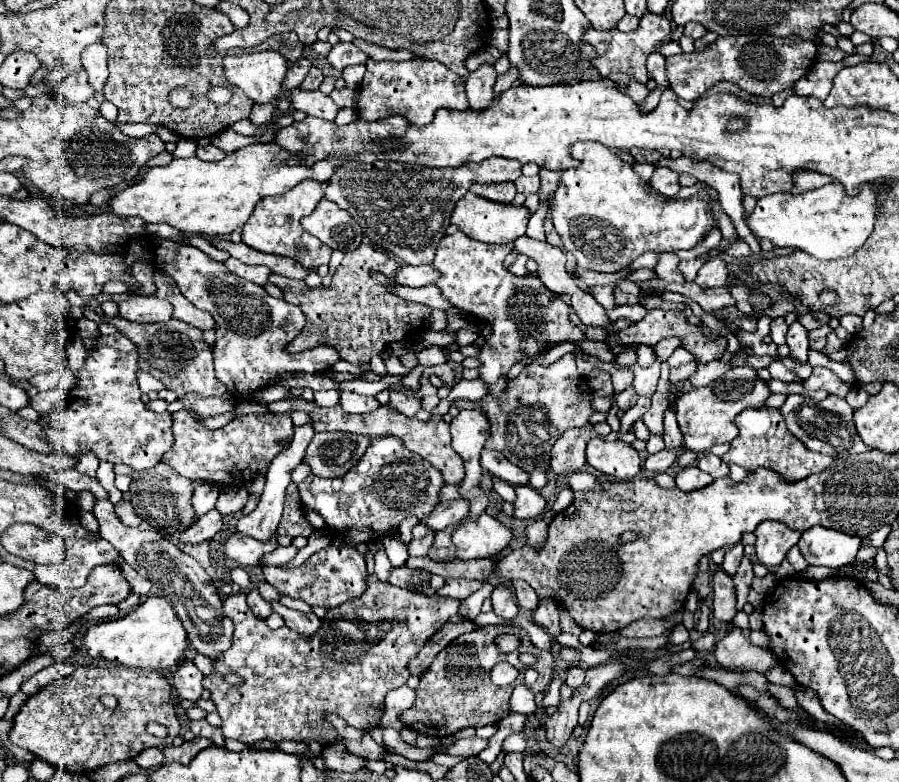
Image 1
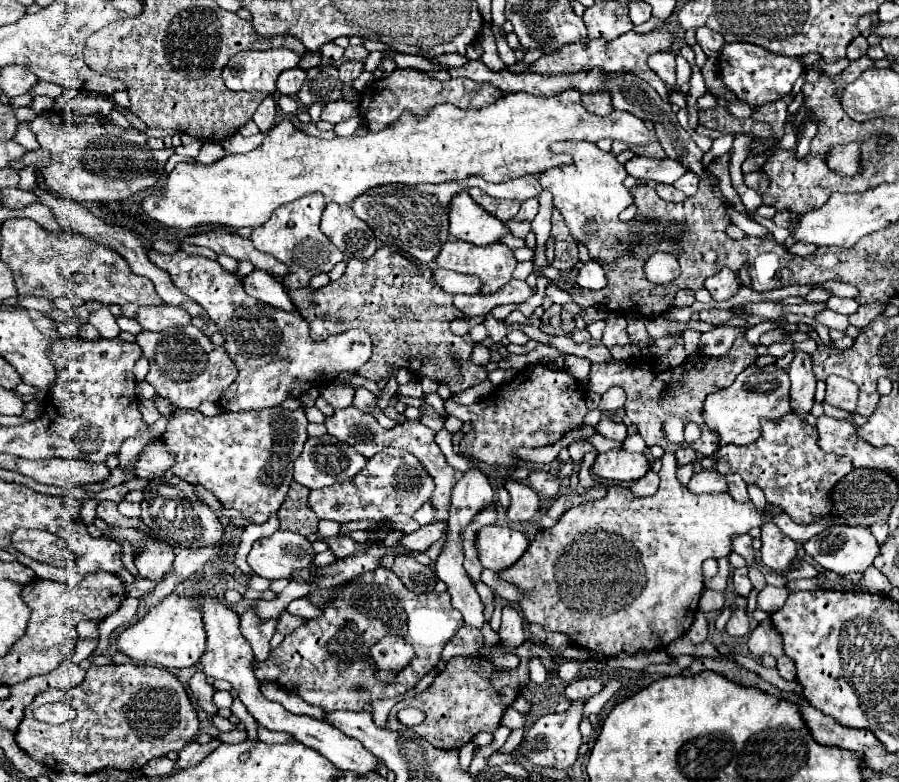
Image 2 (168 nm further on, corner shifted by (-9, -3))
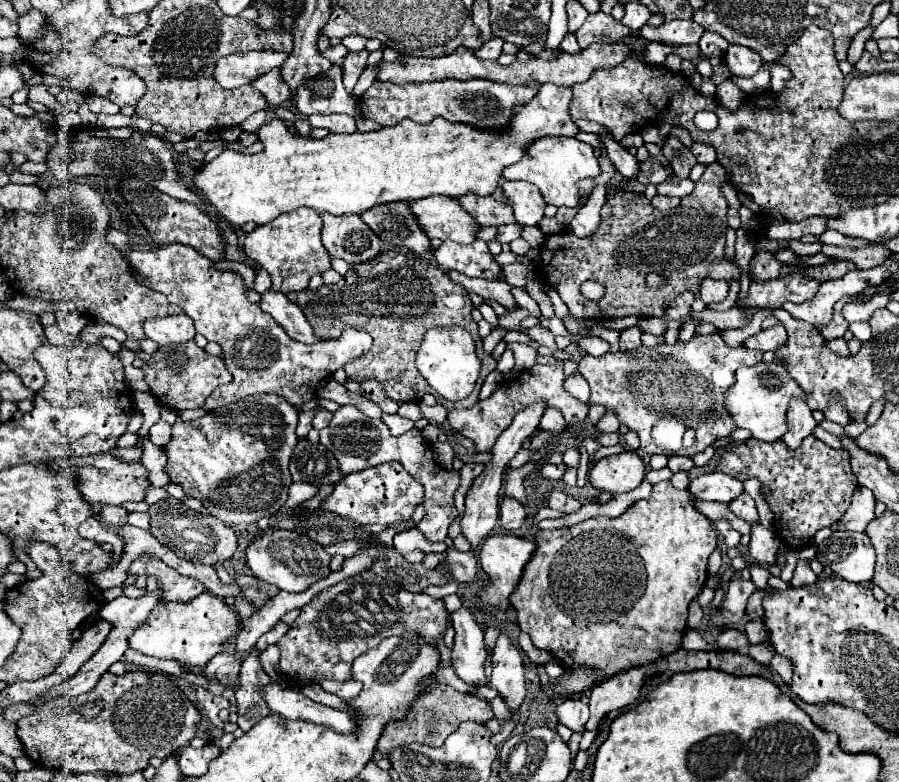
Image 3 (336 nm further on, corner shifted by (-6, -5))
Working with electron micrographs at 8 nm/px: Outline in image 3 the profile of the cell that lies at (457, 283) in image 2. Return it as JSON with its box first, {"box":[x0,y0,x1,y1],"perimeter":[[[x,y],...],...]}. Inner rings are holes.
{"box":[447,270,517,310],"perimeter":[[[449,270],[447,274],[449,274],[449,278],[451,278],[455,284],[463,286],[469,294],[473,294],[473,292],[475,292],[475,294],[479,294],[481,298],[497,300],[499,304],[503,304],[503,306],[507,306],[507,308],[511,308],[511,310],[515,310],[515,308],[517,308],[517,306],[515,306],[513,296],[511,296],[509,284],[507,284],[507,282],[503,282],[503,280],[469,278],[469,276],[459,274],[459,272],[455,272],[455,270]]]}

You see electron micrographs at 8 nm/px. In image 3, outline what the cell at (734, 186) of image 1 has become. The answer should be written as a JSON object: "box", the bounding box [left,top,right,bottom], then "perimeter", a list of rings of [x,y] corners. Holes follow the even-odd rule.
{"box":[601,136,641,180],"perimeter":[[[601,136],[601,142],[605,144],[607,156],[609,156],[611,162],[615,164],[615,168],[617,168],[625,178],[635,180],[635,178],[639,176],[639,172],[641,172],[639,160],[637,160],[629,150],[625,150],[619,142],[615,142],[615,140],[609,138],[609,136]]]}

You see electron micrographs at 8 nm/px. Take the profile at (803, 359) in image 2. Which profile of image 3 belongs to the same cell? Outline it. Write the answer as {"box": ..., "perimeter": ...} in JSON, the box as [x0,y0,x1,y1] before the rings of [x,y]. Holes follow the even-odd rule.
{"box":[783,398,817,448],"perimeter":[[[791,398],[789,410],[787,410],[787,426],[789,426],[789,430],[783,436],[783,442],[789,448],[797,448],[801,444],[801,440],[813,432],[817,422],[811,416],[811,410],[809,410],[805,400]]]}

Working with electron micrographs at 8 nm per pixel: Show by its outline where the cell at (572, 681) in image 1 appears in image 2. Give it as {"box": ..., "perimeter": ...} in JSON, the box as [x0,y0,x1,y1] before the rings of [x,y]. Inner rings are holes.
{"box":[566,678,602,702],"perimeter":[[[580,678],[580,680],[576,680],[576,682],[572,682],[570,686],[566,686],[566,698],[570,700],[570,702],[574,702],[574,700],[588,700],[588,698],[592,698],[594,694],[598,694],[602,690],[602,682],[600,680],[596,680],[596,678]]]}

